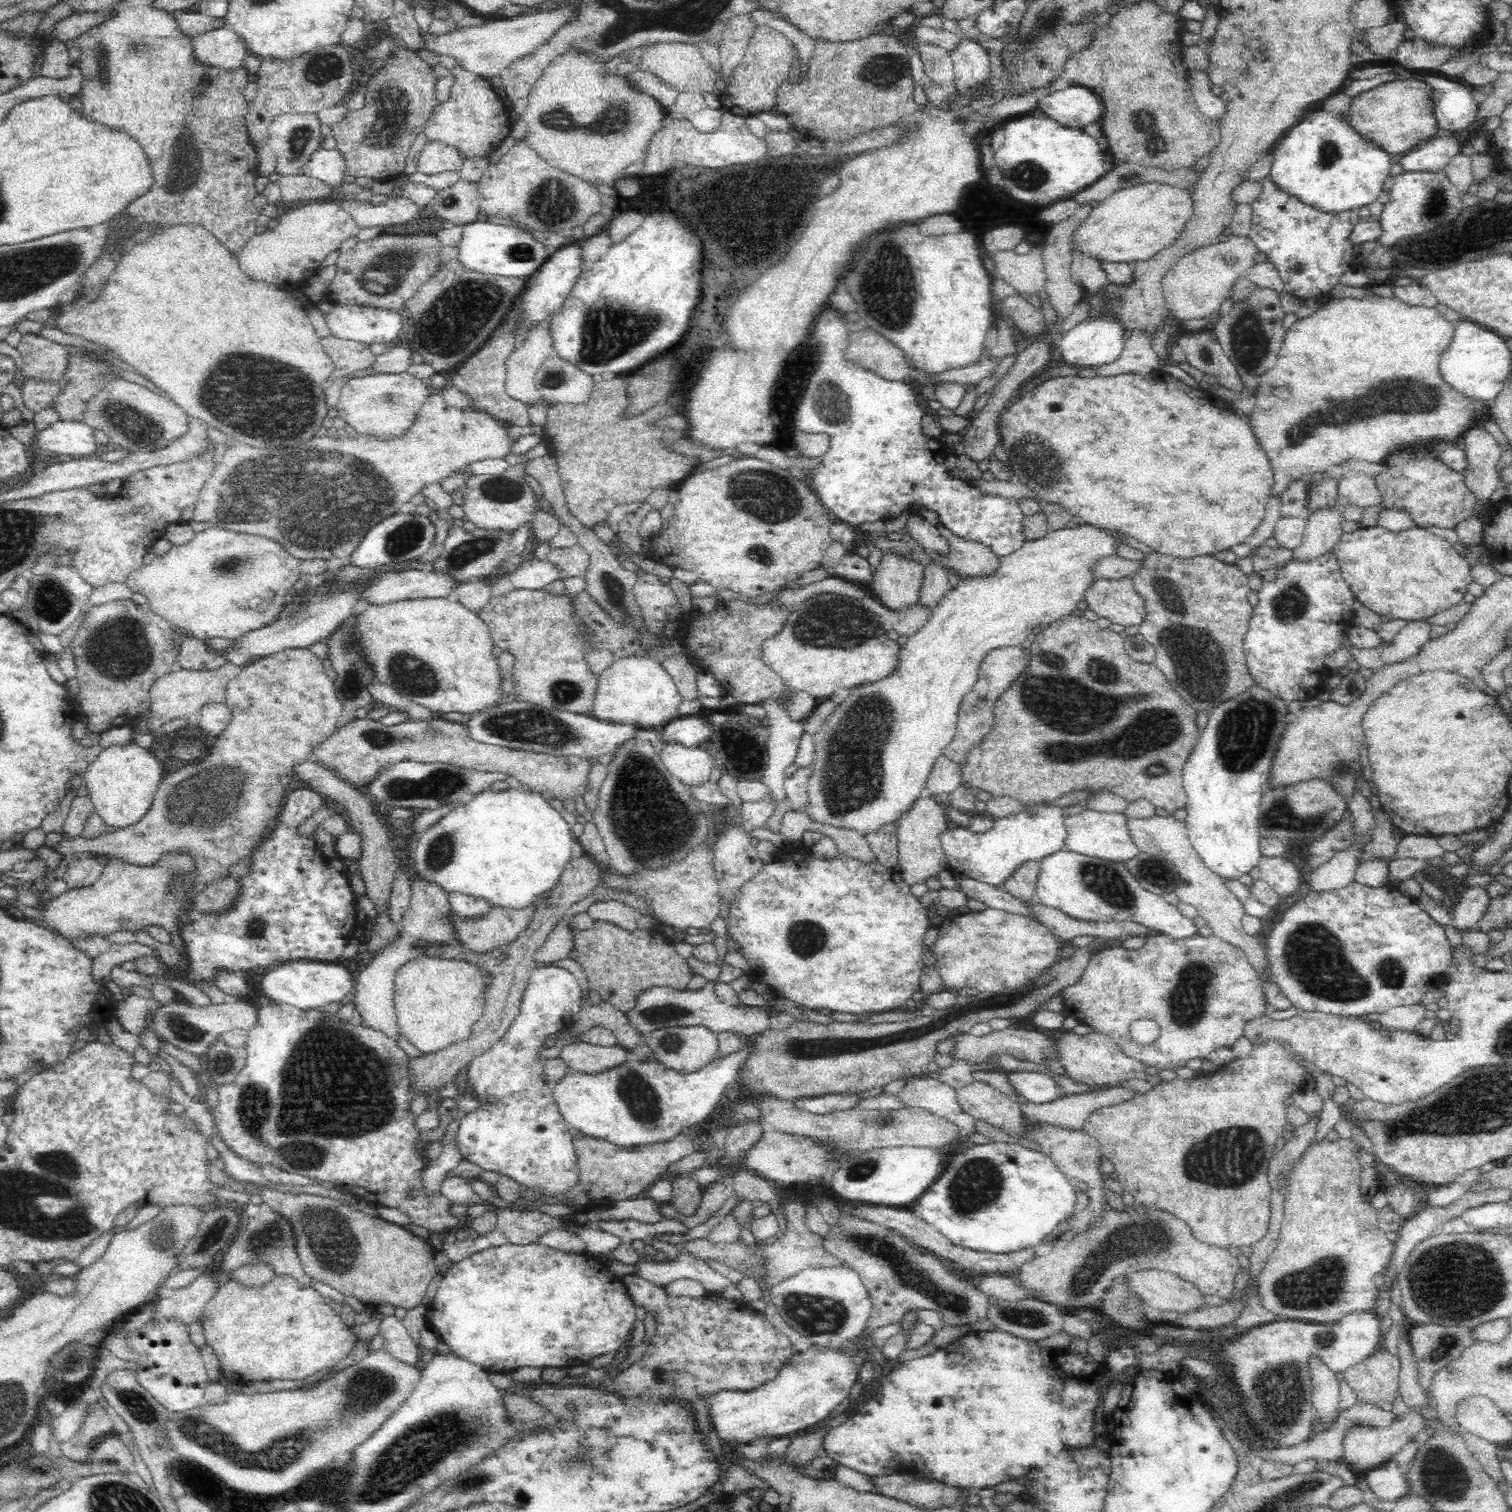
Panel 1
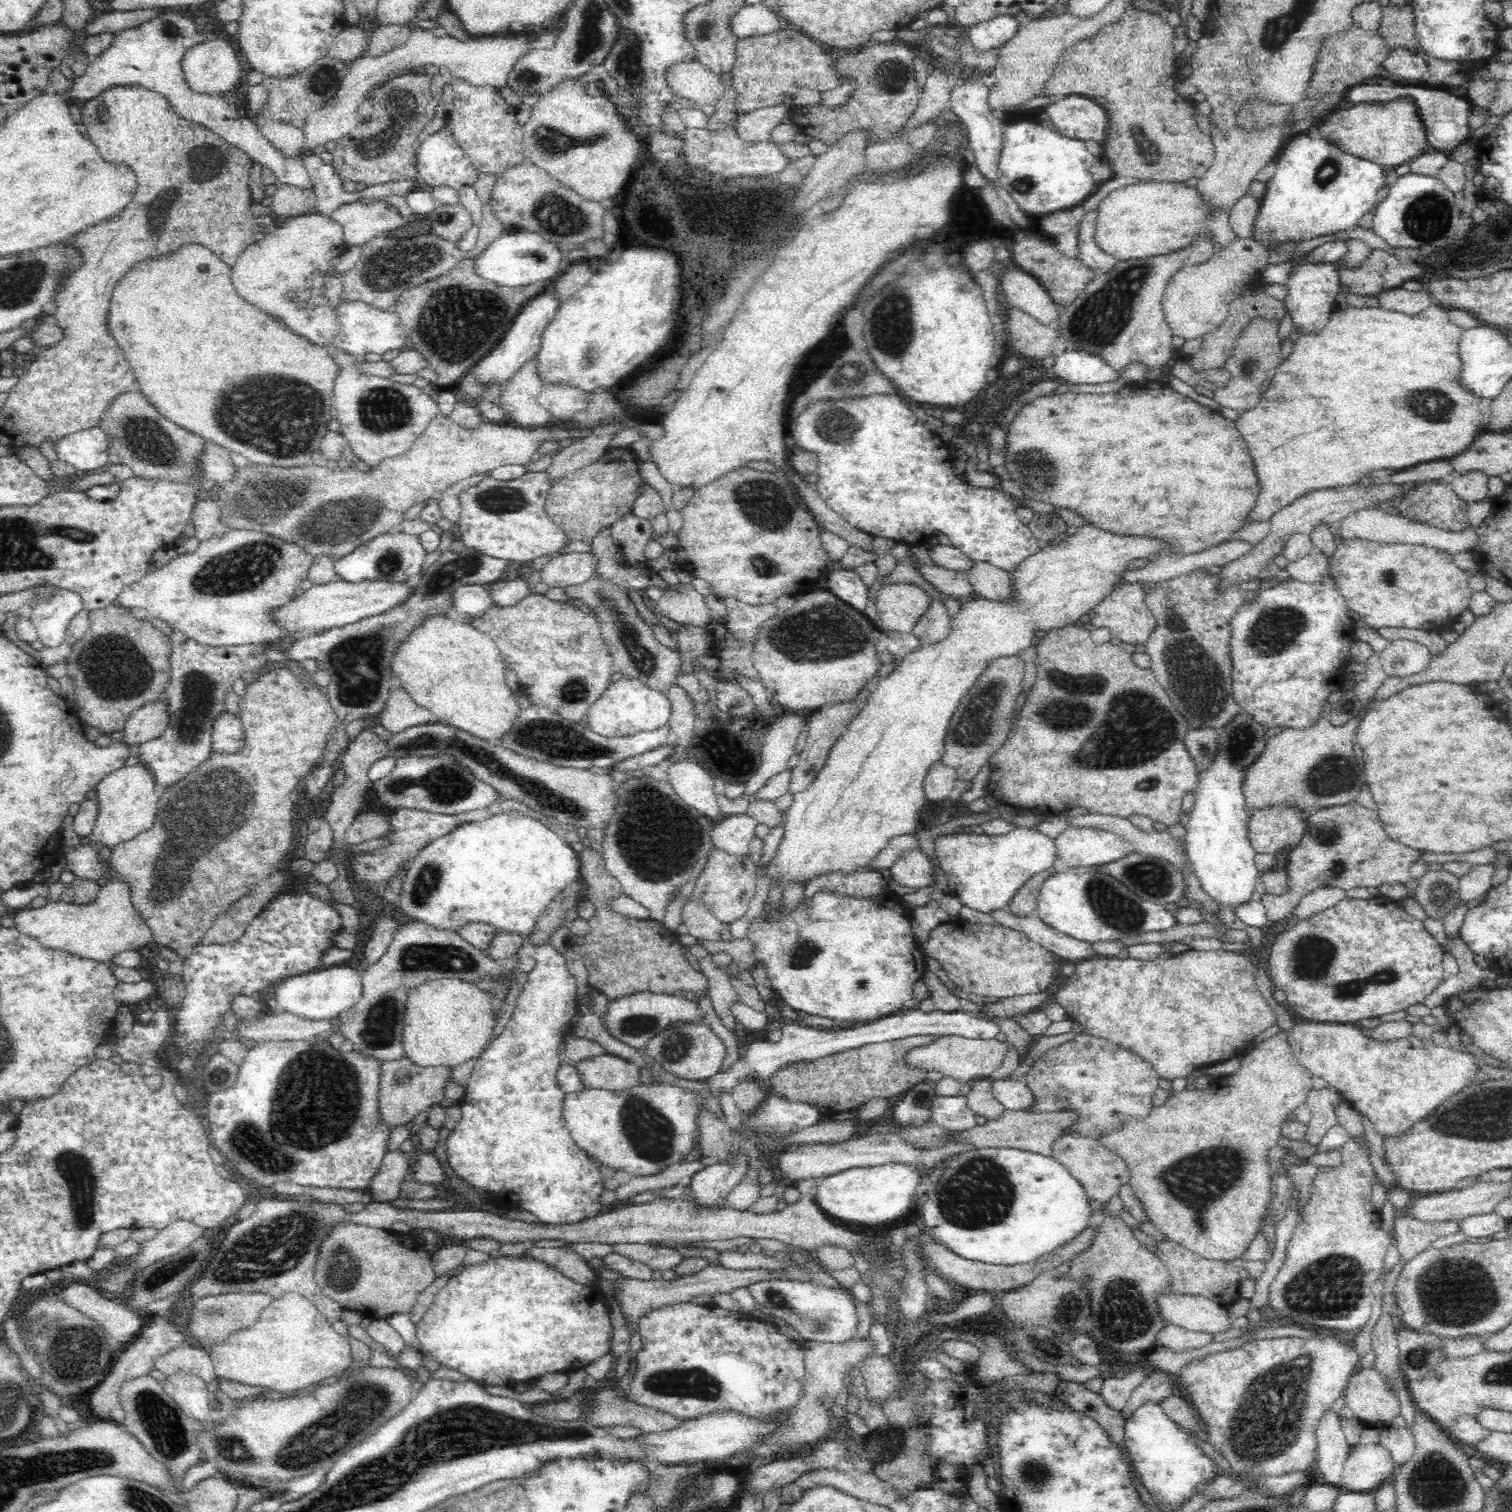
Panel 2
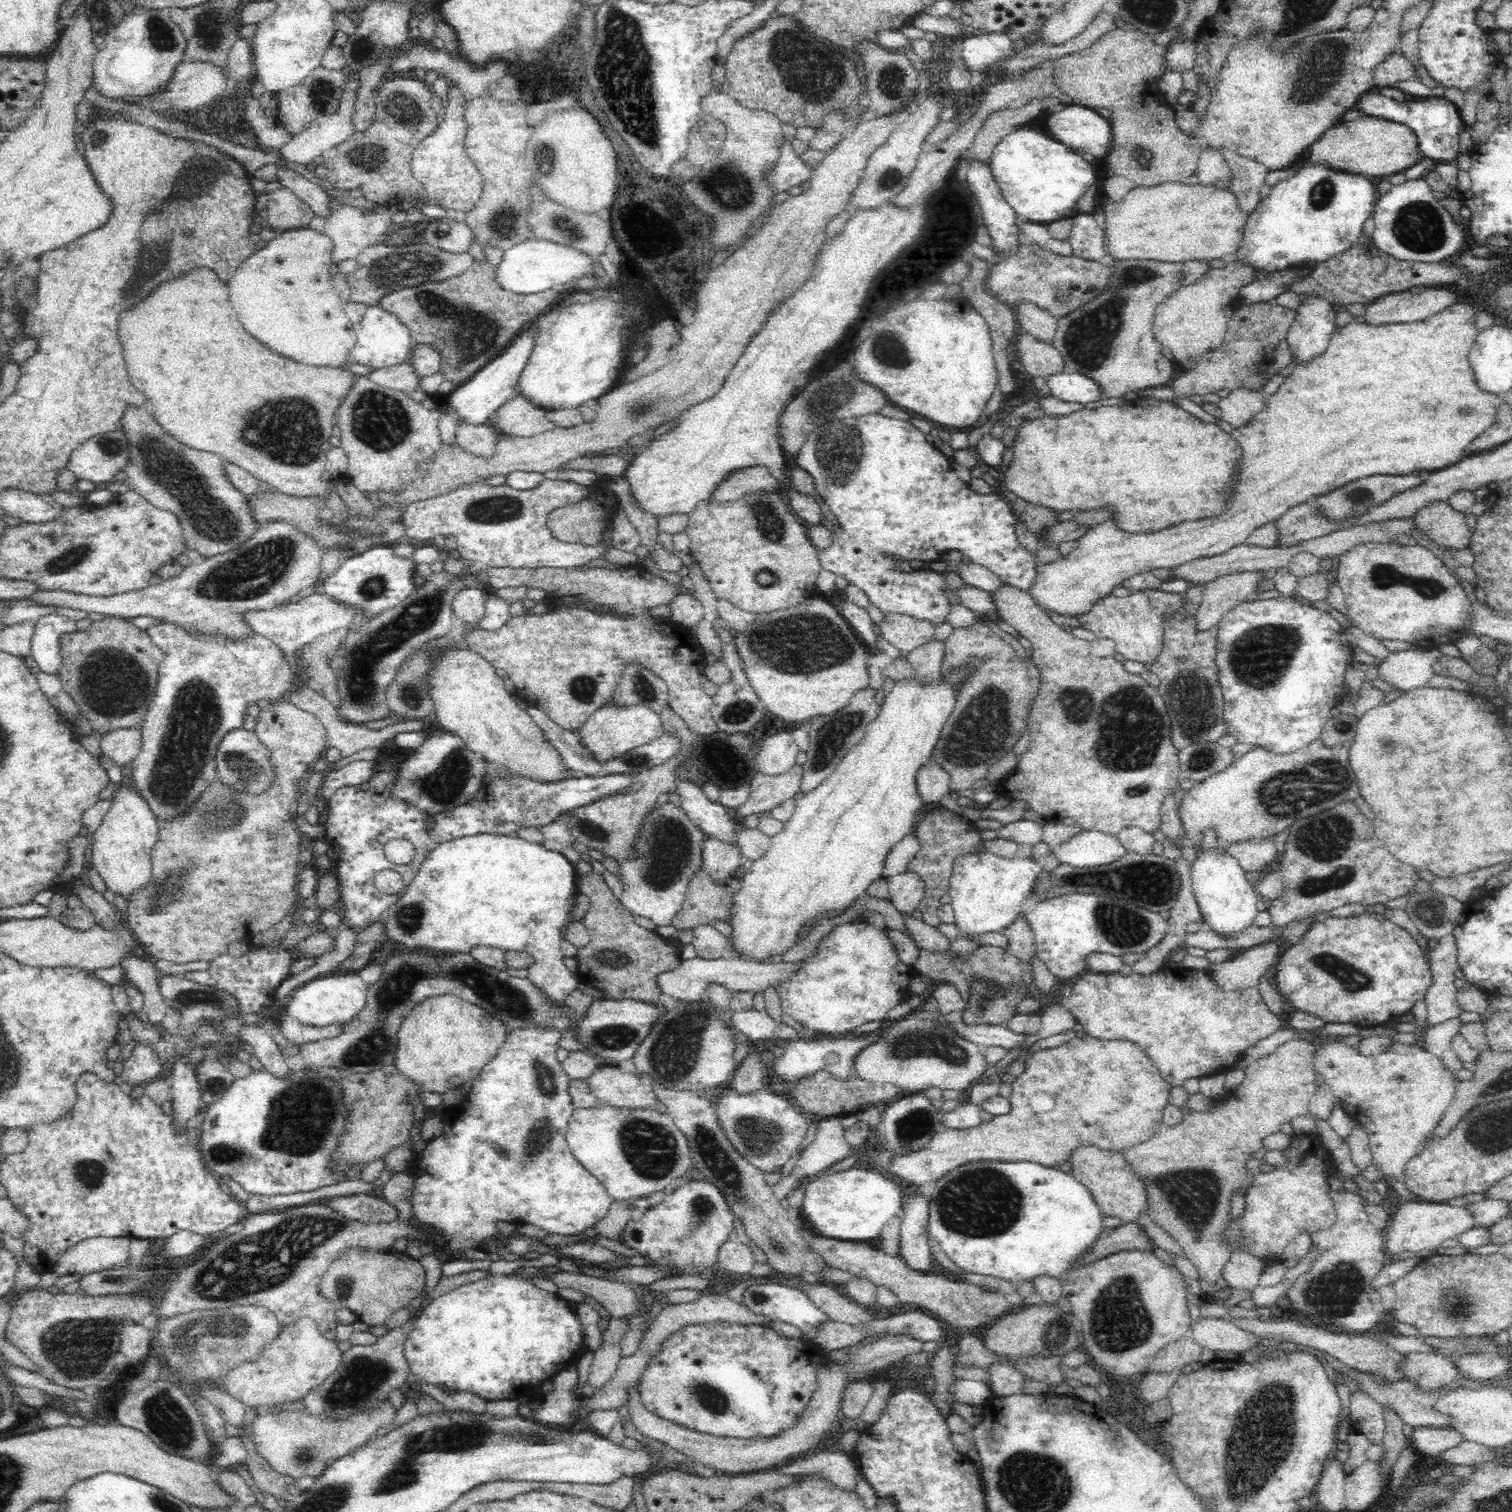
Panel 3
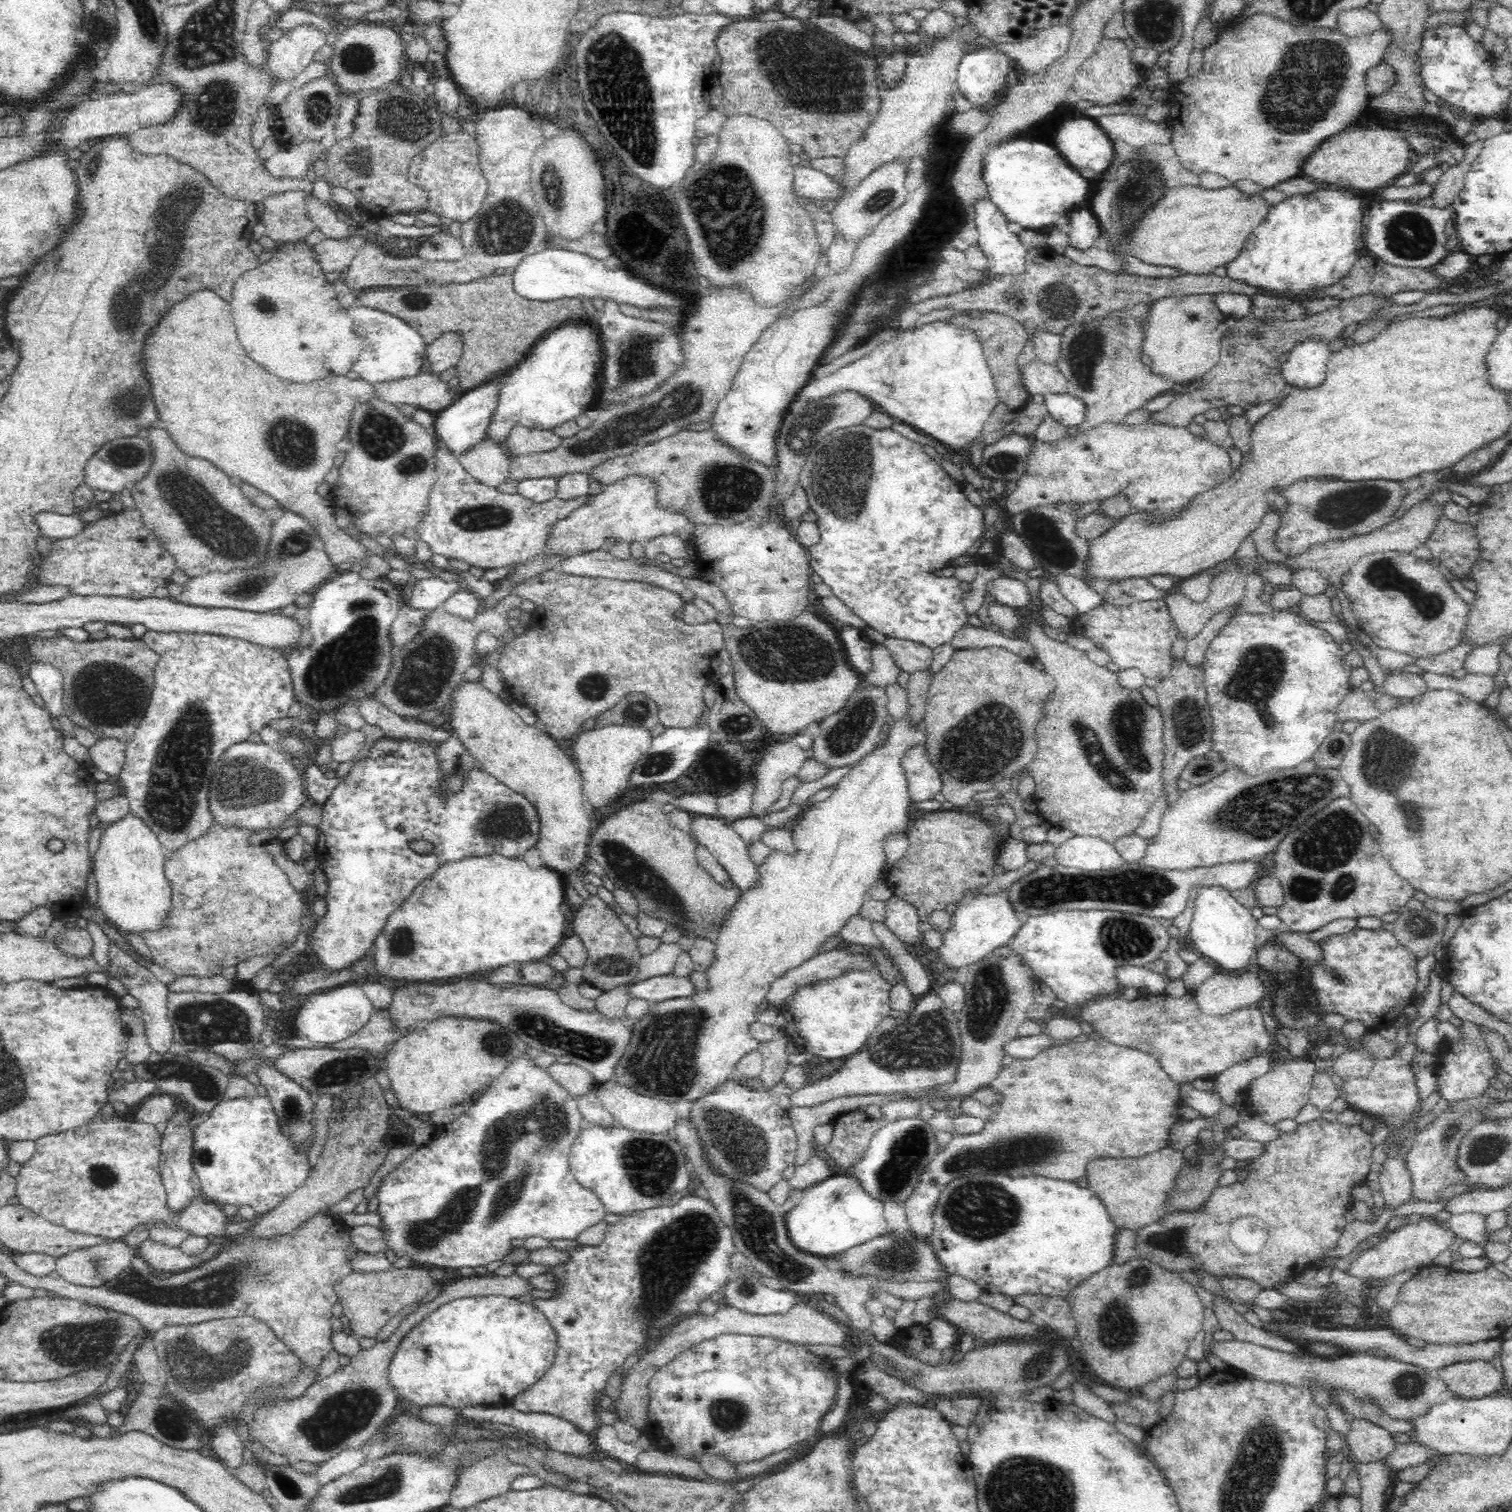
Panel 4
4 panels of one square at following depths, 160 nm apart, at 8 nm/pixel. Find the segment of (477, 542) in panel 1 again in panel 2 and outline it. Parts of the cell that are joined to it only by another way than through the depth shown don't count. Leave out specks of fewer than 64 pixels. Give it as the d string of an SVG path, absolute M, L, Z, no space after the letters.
M472 548L463 552L448 550L439 556L424 572L422 578L416 584L414 594L404 600L404 604L398 604L394 608L374 616L364 617L353 623L342 626L333 626L330 630L321 632L313 636L301 638L300 640L278 647L276 645L263 644L257 652L270 662L276 665L286 662L286 660L297 660L302 662L308 658L324 662L325 670L329 672L331 681L327 686L328 699L332 708L336 711L336 724L333 725L324 752L322 752L322 763L315 767L305 777L305 797L310 804L319 804L319 795L325 787L341 753L348 746L348 734L346 726L352 720L363 719L365 716L378 714L387 703L394 687L394 678L390 670L390 659L393 650L409 632L420 624L424 617L432 613L444 613L452 608L452 594L464 585L485 585L499 581L505 577L506 566L510 560L506 558L494 557Z

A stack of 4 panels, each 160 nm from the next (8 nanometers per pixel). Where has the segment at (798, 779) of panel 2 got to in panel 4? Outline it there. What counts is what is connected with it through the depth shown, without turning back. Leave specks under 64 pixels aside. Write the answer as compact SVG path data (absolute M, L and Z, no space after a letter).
M861 684L848 698L848 704L820 721L820 736L812 741L813 759L825 768L842 768L866 756L877 742L877 736L887 725L887 694L884 687Z

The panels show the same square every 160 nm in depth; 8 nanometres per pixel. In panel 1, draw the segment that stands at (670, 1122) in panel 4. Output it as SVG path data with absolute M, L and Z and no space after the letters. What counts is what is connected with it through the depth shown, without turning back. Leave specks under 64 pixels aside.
M572 1041L560 1048L560 1058L568 1069L598 1073L604 1069L624 1064L628 1058L628 1050L618 1044L604 1046Z

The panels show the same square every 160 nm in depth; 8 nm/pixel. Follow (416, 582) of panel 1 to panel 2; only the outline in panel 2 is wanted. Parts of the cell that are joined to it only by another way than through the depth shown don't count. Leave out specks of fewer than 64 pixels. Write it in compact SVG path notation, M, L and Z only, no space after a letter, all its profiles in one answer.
M344 579L338 581L330 581L326 584L317 584L312 588L305 590L300 596L285 604L278 611L274 612L276 624L279 628L283 628L288 634L293 634L289 630L308 630L308 628L332 628L333 626L342 626L348 623L362 620L364 617L374 616L383 612L388 612L391 608L404 604L404 600L408 600L414 594L416 587L410 586L408 579L403 581L374 579L374 580L359 580L350 582Z

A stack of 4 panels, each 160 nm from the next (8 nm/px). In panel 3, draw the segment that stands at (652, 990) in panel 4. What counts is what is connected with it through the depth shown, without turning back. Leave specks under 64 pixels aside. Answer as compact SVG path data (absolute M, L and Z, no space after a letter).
M726 955L717 959L696 957L683 960L678 968L659 975L659 986L662 994L673 996L678 1001L694 1002L704 996L706 988L713 983L728 988L730 992L742 991L762 994L769 986L775 987L780 981L788 980L788 976L796 972L795 963L762 962L742 956Z

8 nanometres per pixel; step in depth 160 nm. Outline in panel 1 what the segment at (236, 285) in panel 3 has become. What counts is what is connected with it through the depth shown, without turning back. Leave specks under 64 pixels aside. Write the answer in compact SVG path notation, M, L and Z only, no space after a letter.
M328 199L311 201L300 205L292 206L288 212L283 212L278 217L279 223L272 230L262 230L256 232L238 253L240 260L240 270L246 275L254 276L258 280L272 282L284 289L297 287L301 282L301 276L306 269L317 269L322 267L326 256L333 251L340 250L341 244L350 237L356 237L360 228L358 221L352 217L351 212L344 209L339 200Z

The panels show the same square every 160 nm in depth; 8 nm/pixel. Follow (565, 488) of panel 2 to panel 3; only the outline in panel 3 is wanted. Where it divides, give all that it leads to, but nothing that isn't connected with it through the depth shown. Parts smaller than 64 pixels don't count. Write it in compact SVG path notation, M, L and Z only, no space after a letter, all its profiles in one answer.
M599 476L595 483L586 486L587 492L580 500L574 501L572 504L560 505L560 508L554 508L552 512L548 513L548 527L552 529L558 539L586 546L602 543L606 528L612 524L617 509L620 508L616 491L610 489L612 488L612 479L614 478Z

